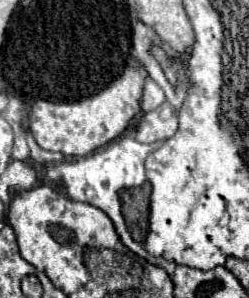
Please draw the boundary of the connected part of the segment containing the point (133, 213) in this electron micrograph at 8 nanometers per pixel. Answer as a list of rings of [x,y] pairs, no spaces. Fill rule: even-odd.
[[[144,182],[138,188],[122,190],[122,216],[126,226],[130,228],[132,238],[140,244],[148,232],[148,198],[150,198],[150,184]]]

